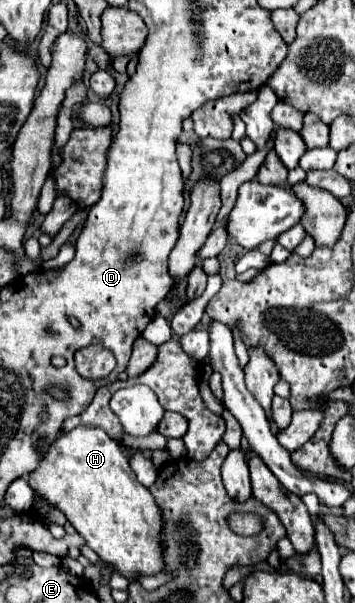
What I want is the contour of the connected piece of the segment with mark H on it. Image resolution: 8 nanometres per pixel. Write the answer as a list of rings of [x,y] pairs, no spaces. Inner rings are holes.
[[[75,427],[69,433],[59,433],[59,437],[47,447],[47,451],[41,453],[41,463],[37,465],[37,469],[29,473],[29,485],[51,507],[57,507],[67,517],[75,531],[85,537],[87,545],[103,561],[111,563],[113,569],[117,569],[127,579],[133,581],[139,575],[157,575],[159,571],[163,571],[161,511],[149,489],[135,479],[125,449],[101,427]]]

